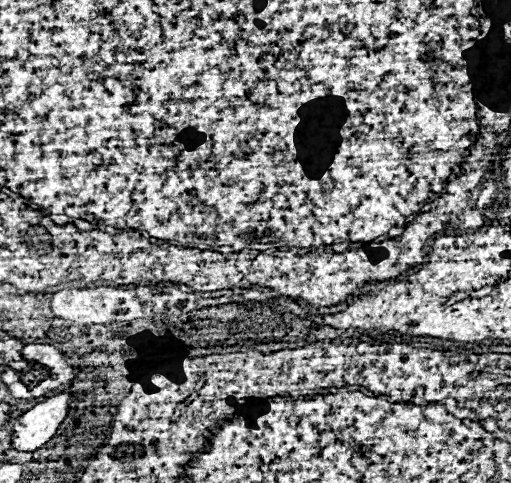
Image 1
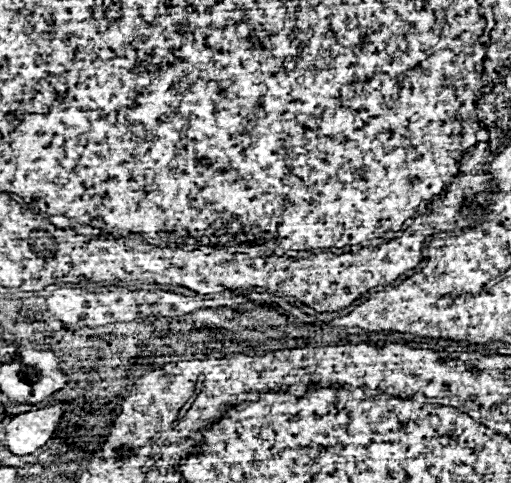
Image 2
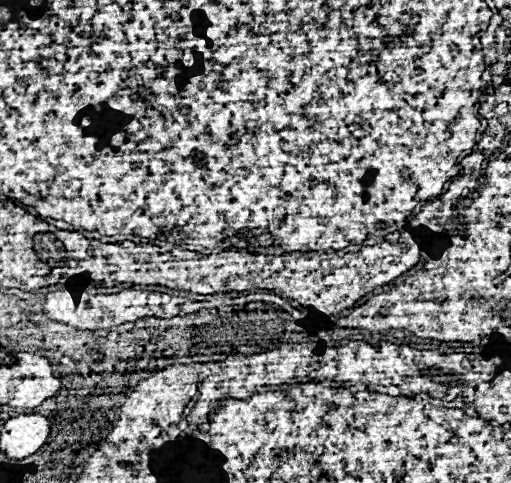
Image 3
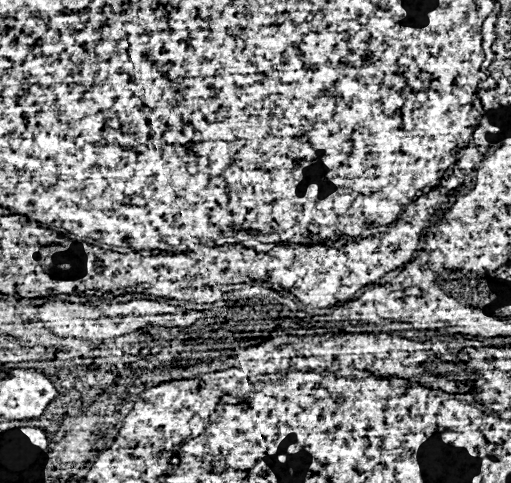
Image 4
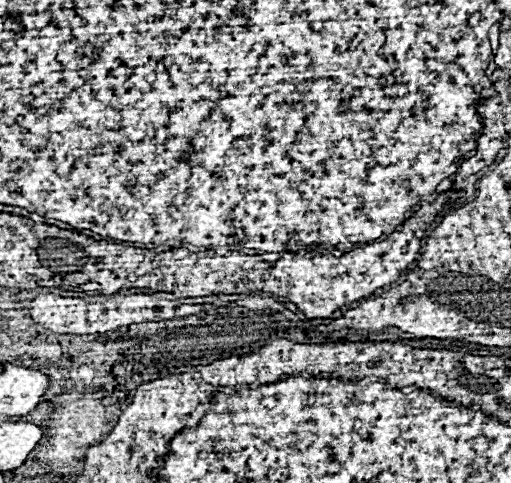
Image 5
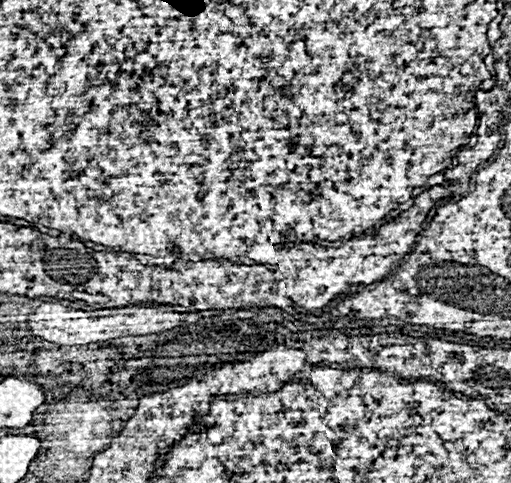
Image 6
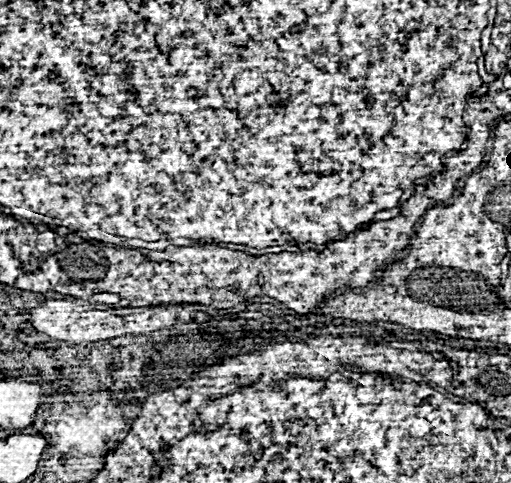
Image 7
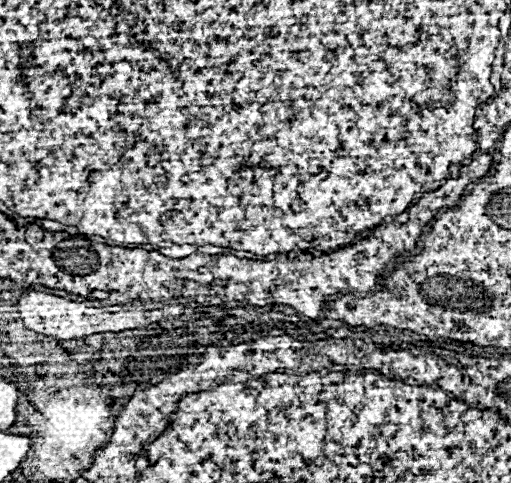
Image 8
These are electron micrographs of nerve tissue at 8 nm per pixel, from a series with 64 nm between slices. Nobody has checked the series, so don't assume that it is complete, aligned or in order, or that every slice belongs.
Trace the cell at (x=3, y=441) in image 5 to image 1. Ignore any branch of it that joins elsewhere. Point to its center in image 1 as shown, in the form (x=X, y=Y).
(x=34, y=429)

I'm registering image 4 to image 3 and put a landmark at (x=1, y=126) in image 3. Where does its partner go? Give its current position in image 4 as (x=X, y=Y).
(x=4, y=134)

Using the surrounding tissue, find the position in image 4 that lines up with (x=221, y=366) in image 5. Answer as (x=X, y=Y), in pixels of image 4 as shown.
(x=224, y=374)

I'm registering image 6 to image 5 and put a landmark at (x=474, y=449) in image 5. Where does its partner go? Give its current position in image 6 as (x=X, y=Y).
(x=471, y=440)

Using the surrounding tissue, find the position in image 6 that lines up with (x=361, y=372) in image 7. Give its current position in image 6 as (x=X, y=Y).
(x=369, y=369)

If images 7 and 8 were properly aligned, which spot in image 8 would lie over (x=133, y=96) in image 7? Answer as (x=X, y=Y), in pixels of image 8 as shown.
(x=144, y=102)

